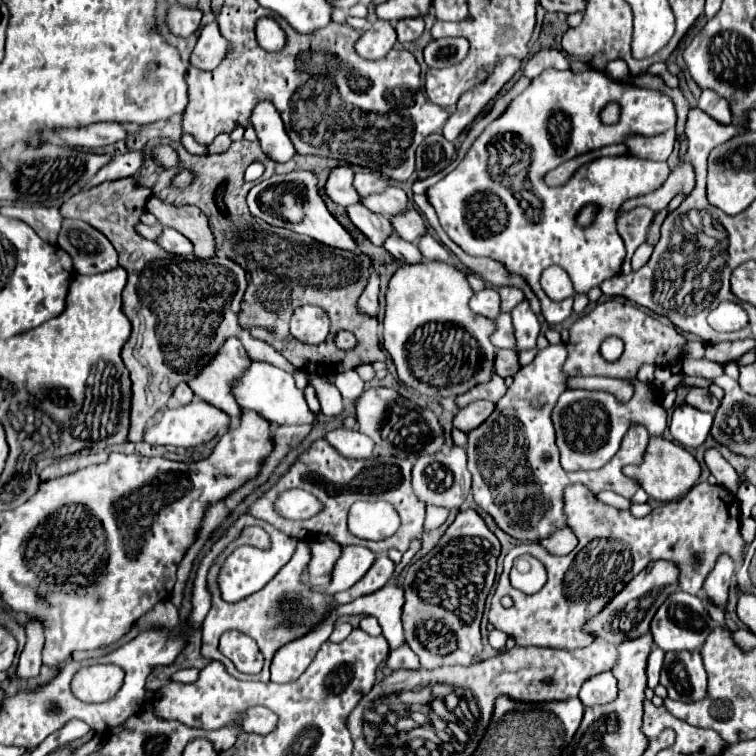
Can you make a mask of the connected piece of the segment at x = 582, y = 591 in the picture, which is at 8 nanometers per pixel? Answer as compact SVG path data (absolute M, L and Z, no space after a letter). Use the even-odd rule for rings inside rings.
M698 482L688 496L680 502L670 502L670 504L658 504L648 516L644 518L634 518L630 510L618 510L614 506L608 506L596 498L596 494L586 488L584 484L570 484L564 488L564 514L566 514L566 524L568 528L576 534L578 546L566 554L566 556L550 556L544 548L536 544L516 544L508 556L504 558L504 572L498 580L498 588L492 596L492 606L488 612L488 620L496 630L506 632L510 638L514 638L516 646L552 646L552 648L584 648L596 640L594 634L582 632L586 620L598 616L604 606L646 566L650 560L672 560L680 566L680 588L688 594L698 594L708 572L712 570L712 564L716 564L716 556L720 552L728 552L736 564L743 562L746 553L746 544L740 536L740 514L738 506L732 504L738 502L738 498L728 492L726 488L718 484L708 484L708 482ZM518 554L532 554L538 558L546 570L548 570L548 582L538 594L524 594L512 588L508 574L512 568L512 560ZM694 560L700 560L698 566L694 566ZM502 596L510 596L514 604L510 608L504 608L500 604Z

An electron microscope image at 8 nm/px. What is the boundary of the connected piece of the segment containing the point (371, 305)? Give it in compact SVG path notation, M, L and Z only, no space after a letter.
M372 270L372 276L368 280L368 288L362 292L362 296L358 300L358 310L366 316L376 318L376 314L378 314L378 296L380 296L380 278Z

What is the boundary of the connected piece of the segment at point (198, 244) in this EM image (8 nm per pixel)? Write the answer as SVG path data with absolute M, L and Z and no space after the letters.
M150 198L146 210L152 212L164 226L188 236L194 244L194 254L198 258L212 258L216 254L216 242L210 228L210 220L198 206L178 208L158 198Z

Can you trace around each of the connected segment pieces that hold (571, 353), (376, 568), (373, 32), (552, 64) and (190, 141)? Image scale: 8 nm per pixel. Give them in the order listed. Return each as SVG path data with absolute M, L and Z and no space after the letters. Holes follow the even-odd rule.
M600 302L594 310L582 314L570 326L570 340L568 340L568 360L566 372L570 376L616 376L624 380L634 380L642 364L654 366L674 366L682 360L682 348L686 338L672 326L662 324L658 318L650 316L648 312L640 310L628 302ZM606 336L618 336L624 340L626 348L620 360L606 362L600 356L600 344Z
M259 526L246 527L244 528L244 532L242 532L242 536L240 536L234 544L230 544L230 546L215 559L207 575L208 590L212 592L212 608L210 608L210 612L208 612L208 616L206 616L204 624L202 624L202 654L204 654L206 658L210 658L210 660L220 660L222 664L226 664L228 672L230 672L232 676L240 678L240 680L260 680L260 682L268 682L268 680L270 680L268 666L270 666L270 662L272 662L272 656L274 656L282 646L286 646L286 644L292 642L292 640L298 640L298 638L306 635L316 626L314 625L315 623L306 624L304 621L300 623L300 603L304 608L312 610L313 614L318 614L317 622L321 622L331 613L334 606L348 604L348 602L352 602L352 600L356 600L356 598L360 598L360 596L366 596L366 594L372 594L372 592L380 590L384 584L388 584L388 582L392 580L392 574L394 574L394 562L392 562L386 554L382 554L382 556L376 558L376 564L372 564L372 568L368 570L368 574L366 574L360 582L356 582L350 590L336 592L334 596L328 596L324 594L324 592L312 593L307 583L306 587L304 587L304 579L302 579L304 570L307 568L311 559L309 543L300 540L300 542L298 542L298 548L296 548L296 552L294 552L294 556L292 556L292 560L276 574L276 580L270 580L270 582L268 582L260 592L256 592L256 594L252 594L252 596L248 596L248 598L244 598L244 600L240 600L240 602L236 602L236 604L228 604L228 602L224 602L222 596L220 596L220 590L218 590L217 584L218 574L226 558L236 547L243 545L250 545L265 550L270 548L271 543L268 534ZM228 630L244 632L244 634L252 636L252 638L258 642L258 648L260 648L260 652L264 654L264 660L266 660L266 662L264 662L264 670L262 670L258 676L248 676L248 674L240 673L226 656L220 654L220 650L218 650L218 640L220 640L220 636L222 636L224 632L228 632Z
M376 20L372 26L364 30L360 40L356 42L356 52L368 60L384 58L396 44L394 24L388 20Z
M540 50L538 54L534 54L526 68L524 68L524 74L528 78L534 78L538 74L542 74L544 70L548 68L554 68L554 70L568 70L570 68L570 62L568 62L568 56L564 56L564 52L558 52L558 50Z
M183 134L181 144L193 155L202 155L207 153L207 147L198 144L194 138L188 134Z

